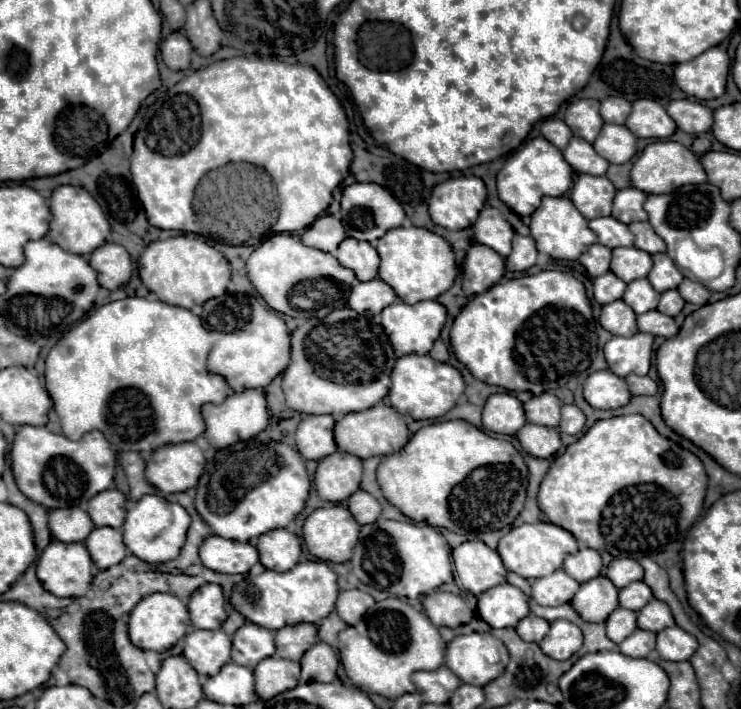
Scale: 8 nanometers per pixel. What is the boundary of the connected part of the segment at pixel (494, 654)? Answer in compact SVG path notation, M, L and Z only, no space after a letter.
M491 633L455 637L445 651L445 665L469 685L487 685L497 679L509 663L507 647Z

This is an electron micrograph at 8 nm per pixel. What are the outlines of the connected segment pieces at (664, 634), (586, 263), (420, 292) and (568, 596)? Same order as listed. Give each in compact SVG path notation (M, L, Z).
M677 625L657 633L657 653L667 661L687 661L697 651L697 645L697 639Z
M595 243L591 245L581 257L579 257L579 263L587 269L587 273L595 279L603 273L609 271L609 263L611 263L611 249L601 245L601 243Z
M411 225L387 231L377 243L377 253L381 257L379 277L385 279L385 283L389 283L393 291L397 291L397 297L409 305L425 299L437 299L453 285L457 275L455 253L451 245L443 237L423 227Z
M557 569L553 575L549 577L541 577L533 581L533 599L539 605L545 607L557 607L563 603L569 603L573 599L573 595L577 593L579 583L569 577L563 569Z

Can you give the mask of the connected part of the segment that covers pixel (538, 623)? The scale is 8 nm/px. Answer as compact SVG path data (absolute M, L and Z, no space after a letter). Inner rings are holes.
M527 615L525 619L521 619L521 623L517 623L515 629L521 635L521 639L541 643L541 639L549 633L549 623L545 619L541 619L541 617Z

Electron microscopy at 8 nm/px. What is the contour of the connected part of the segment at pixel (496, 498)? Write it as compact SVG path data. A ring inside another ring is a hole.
M455 419L421 427L397 455L389 455L379 463L377 481L381 483L385 499L415 523L453 533L483 533L511 525L521 513L527 491L527 465L509 441L495 439L475 425Z

